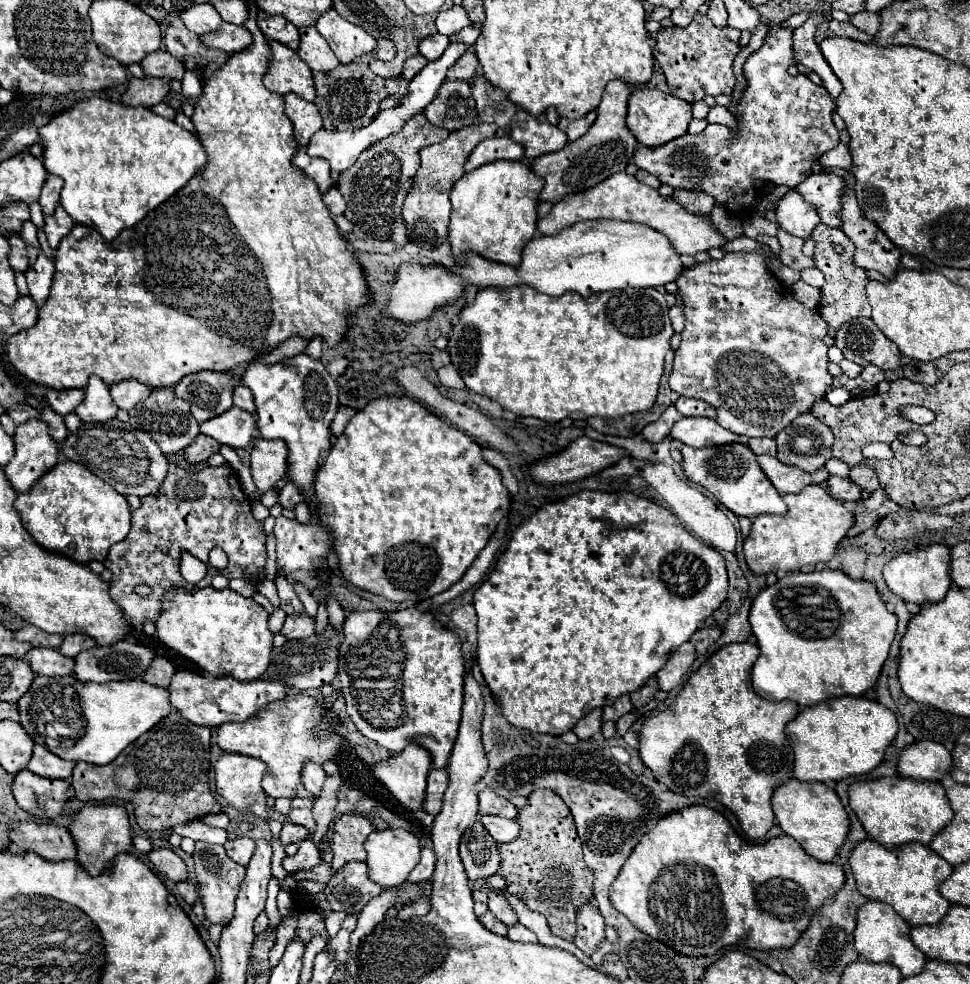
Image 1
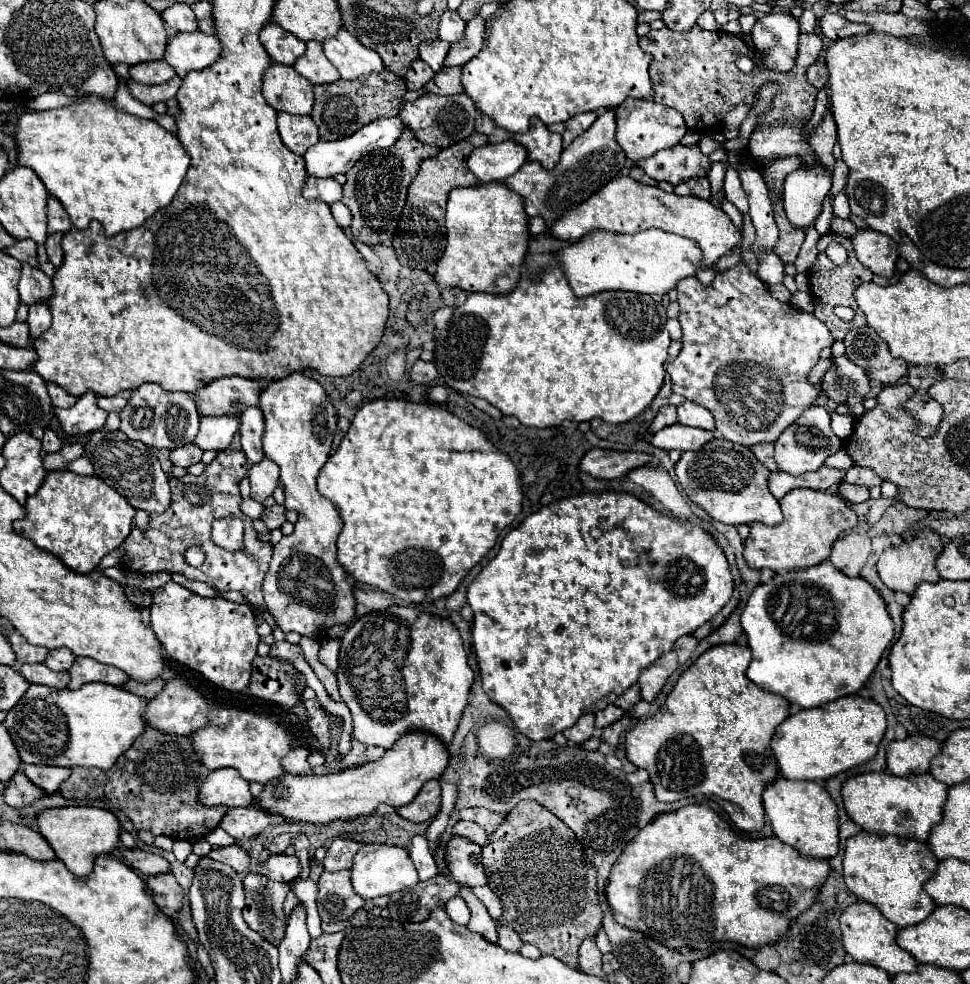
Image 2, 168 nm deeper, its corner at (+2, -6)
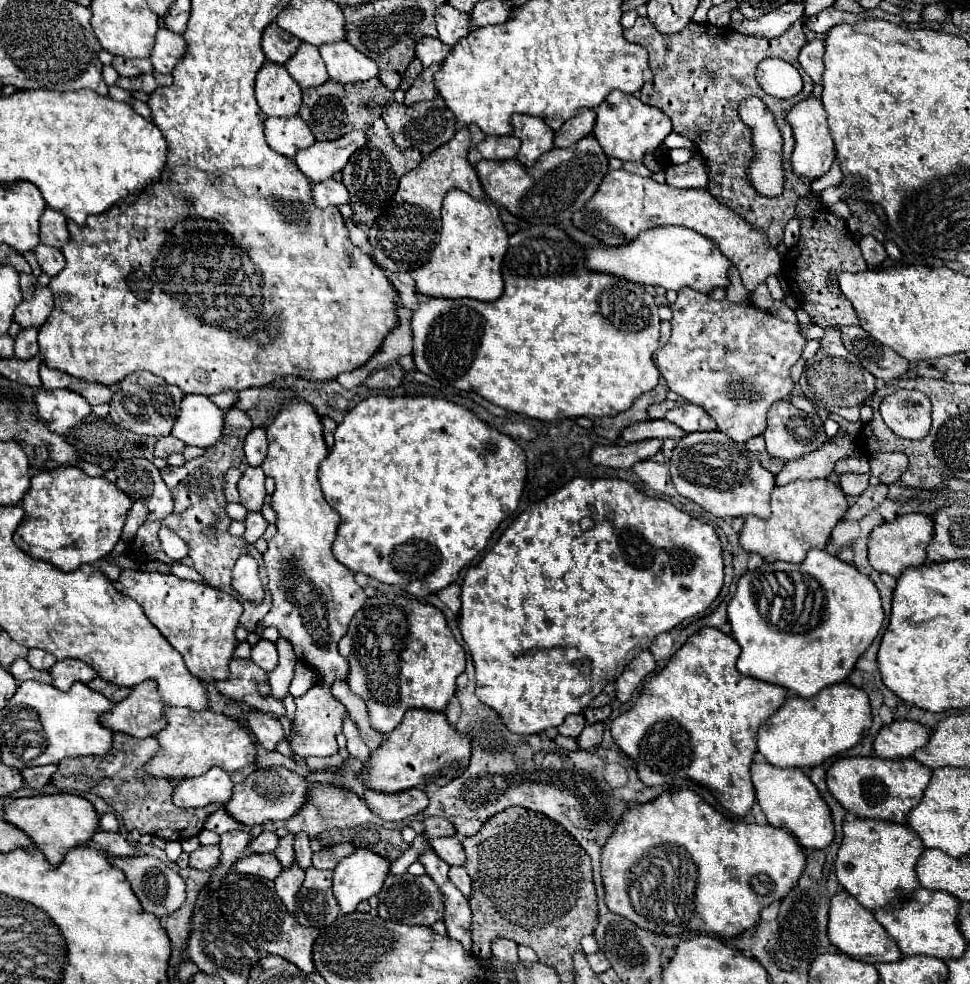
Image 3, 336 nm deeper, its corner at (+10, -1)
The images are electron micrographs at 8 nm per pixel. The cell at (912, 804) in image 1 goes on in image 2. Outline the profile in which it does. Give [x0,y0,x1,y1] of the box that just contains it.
[842,773,948,841]

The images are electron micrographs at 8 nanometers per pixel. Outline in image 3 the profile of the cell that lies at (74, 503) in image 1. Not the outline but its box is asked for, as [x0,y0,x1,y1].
[14,466,132,572]

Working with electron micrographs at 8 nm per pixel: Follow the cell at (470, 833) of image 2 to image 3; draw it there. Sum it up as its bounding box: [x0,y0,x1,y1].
[424,818,454,840]

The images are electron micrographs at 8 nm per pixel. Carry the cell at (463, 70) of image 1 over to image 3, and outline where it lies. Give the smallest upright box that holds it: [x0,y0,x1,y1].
[404,64,440,106]

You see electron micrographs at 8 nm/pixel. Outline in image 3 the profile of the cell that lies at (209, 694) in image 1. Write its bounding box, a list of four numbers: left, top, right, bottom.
[100,680,166,738]

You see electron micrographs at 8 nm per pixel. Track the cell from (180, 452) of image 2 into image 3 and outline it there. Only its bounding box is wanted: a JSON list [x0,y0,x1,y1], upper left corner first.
[154,436,184,458]

